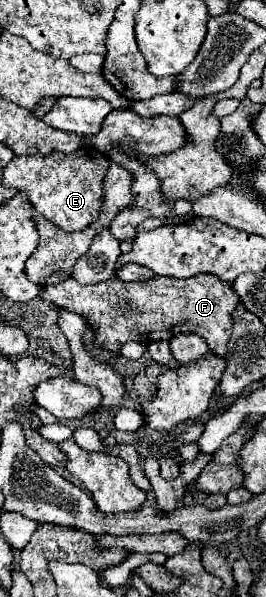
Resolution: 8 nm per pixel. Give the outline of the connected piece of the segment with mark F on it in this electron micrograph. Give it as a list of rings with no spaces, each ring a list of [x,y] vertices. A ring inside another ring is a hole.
[[[196,275],[184,281],[172,277],[152,277],[140,283],[126,283],[114,277],[96,285],[80,285],[74,279],[66,279],[64,283],[44,287],[40,299],[82,315],[88,325],[94,327],[96,339],[114,353],[118,353],[126,341],[150,343],[170,339],[172,333],[174,337],[180,333],[196,333],[220,357],[224,357],[230,337],[230,315],[240,305],[232,283],[224,283],[214,275]]]

